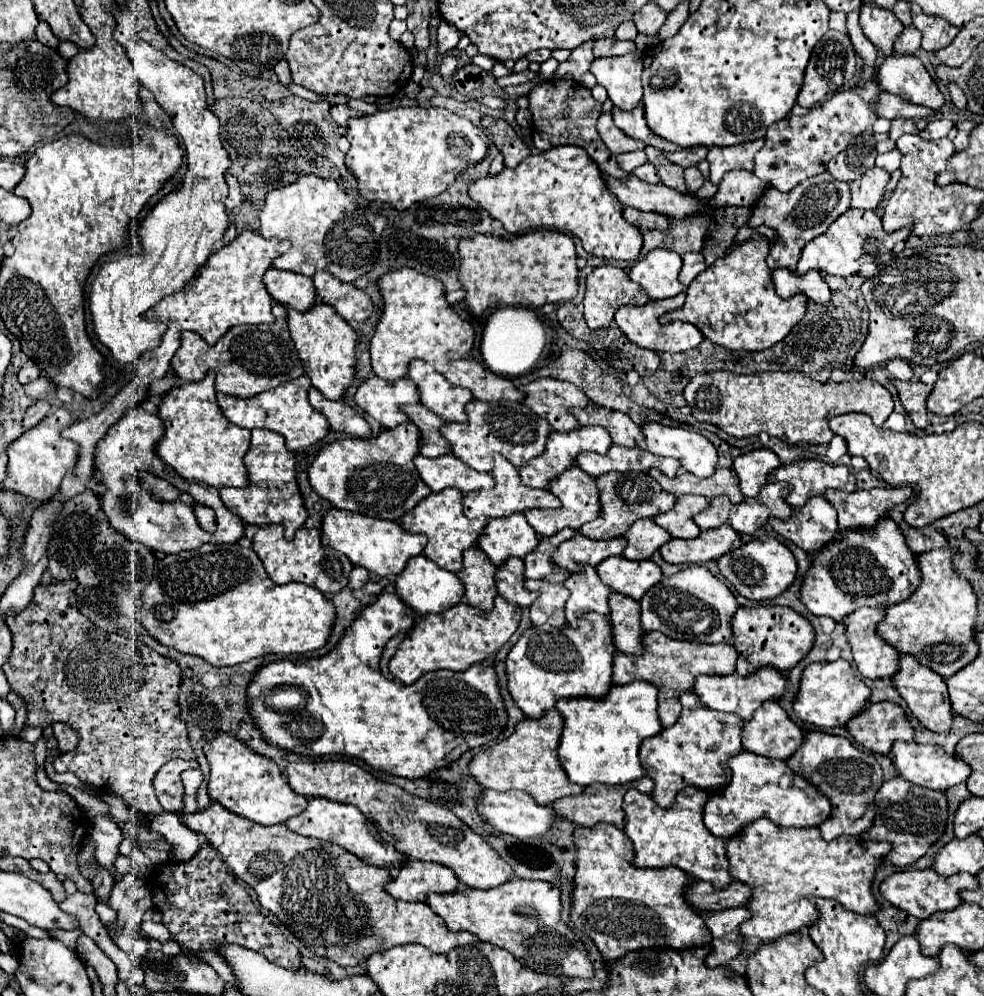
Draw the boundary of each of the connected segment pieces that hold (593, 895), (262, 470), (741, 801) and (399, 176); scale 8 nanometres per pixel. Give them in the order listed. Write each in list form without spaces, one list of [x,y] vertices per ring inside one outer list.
[[[609,823],[575,831],[577,875],[571,921],[577,931],[589,935],[607,961],[629,951],[671,947],[675,951],[695,949],[711,943],[707,925],[693,905],[687,905],[685,889],[693,881],[681,869],[639,869],[631,863],[633,845],[627,835]]]
[[[253,429],[251,447],[245,455],[245,467],[249,471],[249,485],[243,489],[237,487],[219,489],[221,499],[233,513],[243,517],[245,523],[249,525],[281,523],[285,527],[287,539],[293,539],[295,531],[303,527],[303,523],[307,521],[307,509],[295,479],[295,453],[285,447],[283,435],[267,429]]]
[[[743,751],[729,759],[731,783],[721,793],[711,795],[705,805],[705,825],[721,839],[731,839],[755,819],[767,817],[781,827],[817,827],[831,815],[829,799],[815,789],[801,775],[791,771],[781,759],[767,759],[749,751]]]
[[[395,107],[355,117],[349,121],[345,137],[351,145],[345,155],[345,165],[355,175],[361,197],[369,201],[393,203],[397,211],[409,209],[417,201],[437,197],[451,181],[455,181],[459,173],[465,173],[467,167],[477,165],[487,155],[485,131],[443,107]]]

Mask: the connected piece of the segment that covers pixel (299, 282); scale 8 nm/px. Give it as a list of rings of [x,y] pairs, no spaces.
[[[273,267],[265,273],[263,283],[269,295],[279,305],[289,305],[297,311],[309,311],[317,301],[315,285],[305,275],[297,275],[291,271],[277,271]]]

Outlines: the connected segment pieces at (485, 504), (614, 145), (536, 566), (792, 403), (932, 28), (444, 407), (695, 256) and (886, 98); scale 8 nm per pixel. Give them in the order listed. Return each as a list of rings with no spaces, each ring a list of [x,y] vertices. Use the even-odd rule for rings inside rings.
[[[495,453],[495,467],[491,471],[493,479],[495,479],[495,487],[489,489],[489,491],[473,491],[473,493],[467,493],[463,497],[463,507],[465,507],[465,515],[469,519],[477,519],[481,515],[485,517],[509,517],[513,513],[519,513],[519,511],[527,511],[527,509],[533,509],[533,507],[541,507],[541,509],[547,509],[547,507],[559,507],[559,499],[547,491],[547,489],[531,489],[527,485],[523,485],[523,481],[519,481],[519,471],[517,467],[513,467],[503,455]]]
[[[601,113],[599,121],[597,121],[597,131],[599,131],[601,139],[611,149],[613,155],[629,153],[629,151],[637,151],[637,149],[645,149],[643,141],[635,141],[635,139],[627,137],[621,129],[615,127],[611,113]]]
[[[563,529],[557,535],[541,537],[541,543],[535,551],[531,551],[525,561],[525,579],[547,579],[551,583],[563,583],[565,577],[571,575],[571,571],[561,569],[559,565],[551,563],[555,547],[559,547],[563,541],[571,539],[575,535],[573,529]]]
[[[727,371],[697,373],[687,383],[683,395],[697,421],[713,423],[737,439],[769,433],[789,445],[827,445],[833,439],[829,419],[841,413],[861,411],[869,415],[877,427],[881,427],[893,411],[891,393],[873,379],[819,383],[799,371],[767,371],[750,375],[733,375]]]
[[[911,5],[911,13],[913,13],[913,25],[923,33],[921,47],[925,51],[939,51],[947,47],[959,33],[959,27],[951,25],[949,21],[943,21],[943,17],[927,17],[919,9],[919,5]]]
[[[421,359],[411,361],[409,377],[419,387],[421,405],[429,407],[445,421],[457,421],[457,423],[467,421],[465,405],[473,401],[473,395],[465,387],[451,385],[441,373],[437,373],[429,363]]]
[[[685,253],[683,255],[683,267],[679,273],[679,281],[687,287],[703,269],[705,269],[705,261],[703,261],[701,253]]]
[[[881,91],[877,101],[873,103],[873,107],[877,109],[875,113],[879,117],[885,117],[885,119],[897,119],[897,117],[905,117],[905,119],[913,119],[913,121],[919,121],[919,119],[929,119],[929,117],[937,117],[941,111],[931,111],[923,105],[913,105],[909,101],[905,101],[903,97],[899,95],[893,95],[893,93],[887,93],[887,91]]]

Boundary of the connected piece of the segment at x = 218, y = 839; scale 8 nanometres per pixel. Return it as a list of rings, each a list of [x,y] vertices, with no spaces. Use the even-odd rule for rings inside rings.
[[[211,803],[207,809],[197,811],[197,813],[185,813],[179,817],[185,827],[195,831],[197,835],[203,835],[221,855],[221,859],[231,867],[231,871],[251,885],[259,897],[261,907],[267,911],[275,913],[279,921],[317,957],[325,957],[329,961],[335,961],[341,967],[353,967],[363,961],[367,961],[369,955],[377,951],[387,951],[395,945],[409,945],[409,943],[419,943],[425,945],[433,953],[447,953],[455,947],[479,943],[479,939],[467,931],[449,931],[447,925],[443,925],[443,919],[433,913],[433,909],[427,903],[405,903],[395,897],[391,897],[385,891],[385,885],[391,881],[391,875],[387,869],[373,867],[357,859],[353,853],[347,849],[303,837],[299,833],[293,833],[287,829],[287,825],[269,825],[263,827],[259,823],[247,821],[245,817],[239,817],[237,813],[231,813],[219,803]]]

